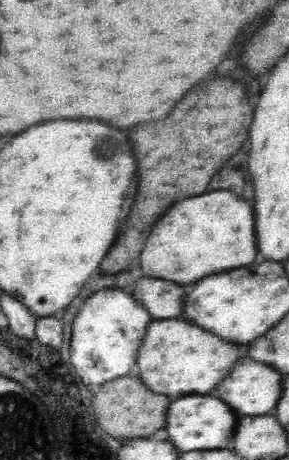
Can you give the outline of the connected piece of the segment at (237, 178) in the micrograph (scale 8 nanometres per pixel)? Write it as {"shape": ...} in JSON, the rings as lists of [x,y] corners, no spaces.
{"shape":[[[246,142],[242,146],[242,150],[236,152],[222,166],[222,170],[218,170],[212,176],[206,192],[212,192],[212,190],[230,190],[236,196],[240,196],[242,200],[246,200],[246,202],[252,204],[254,188],[252,188],[252,178],[248,174],[248,150],[250,150],[250,144]]]}

